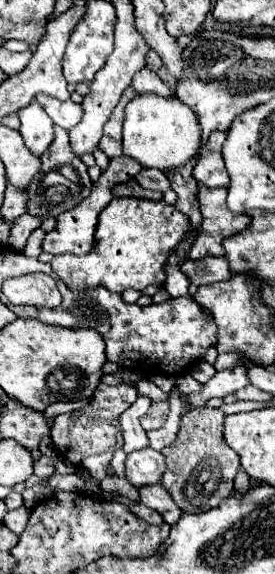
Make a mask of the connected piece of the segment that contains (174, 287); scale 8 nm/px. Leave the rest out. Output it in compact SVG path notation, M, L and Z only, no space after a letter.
M187 239L187 241L183 241L181 245L179 245L179 249L173 253L173 257L171 257L171 261L169 261L169 273L167 273L167 281L165 281L165 291L169 293L169 297L171 299L177 299L177 297L181 297L181 295L185 295L187 293L187 287L189 287L189 279L181 273L181 269L179 269L179 265L181 265L181 261L185 259L185 255L187 255L187 251L189 251L189 247L191 247L191 243L193 243L193 239Z

